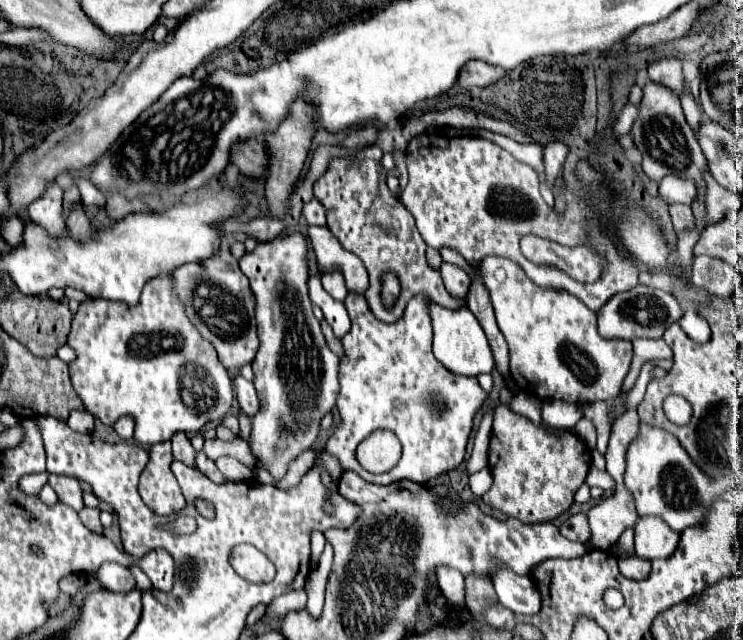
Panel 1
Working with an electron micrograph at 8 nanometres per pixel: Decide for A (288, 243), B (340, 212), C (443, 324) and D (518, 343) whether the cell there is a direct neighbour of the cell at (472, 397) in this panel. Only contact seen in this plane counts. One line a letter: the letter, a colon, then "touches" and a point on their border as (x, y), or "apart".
A: touches (338, 383)
B: touches (379, 318)
C: touches (433, 351)
D: apart

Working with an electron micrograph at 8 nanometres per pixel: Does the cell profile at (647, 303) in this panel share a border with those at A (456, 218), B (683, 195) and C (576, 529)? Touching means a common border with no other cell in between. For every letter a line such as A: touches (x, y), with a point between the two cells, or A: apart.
A: touches (616, 294)
B: apart
C: apart

